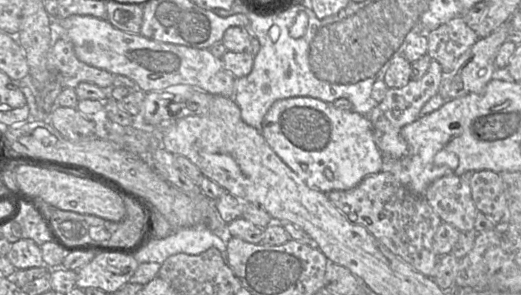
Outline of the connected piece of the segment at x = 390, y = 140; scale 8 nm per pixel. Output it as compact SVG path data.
M431 60L427 72L421 79L410 80L400 88L388 88L384 99L372 109L368 118L373 128L374 141L386 159L400 159L406 156L408 146L401 136L401 129L420 117L422 107L438 93L441 77L441 65Z

